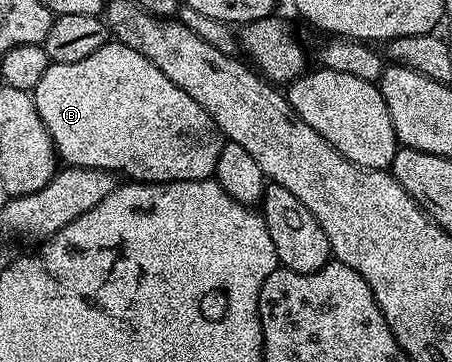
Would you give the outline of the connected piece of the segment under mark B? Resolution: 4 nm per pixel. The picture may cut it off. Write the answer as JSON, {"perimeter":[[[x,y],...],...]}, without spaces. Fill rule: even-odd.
{"perimeter":[[[108,43],[96,55],[80,59],[80,63],[52,63],[44,71],[44,79],[36,83],[32,96],[36,111],[54,140],[57,156],[61,160],[63,157],[67,166],[103,169],[134,183],[205,181],[214,177],[216,159],[220,159],[224,144],[222,132],[192,95],[184,95],[160,67],[132,47]]]}

